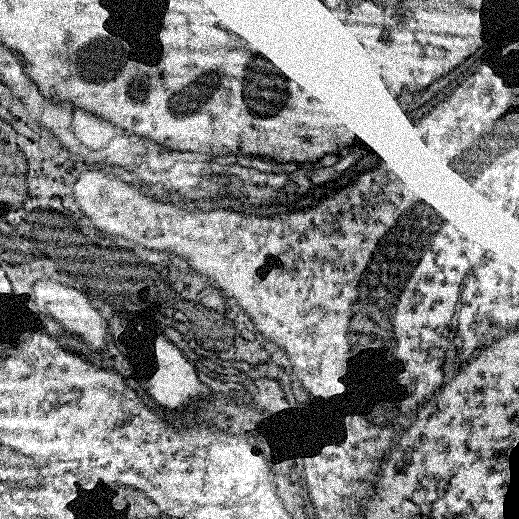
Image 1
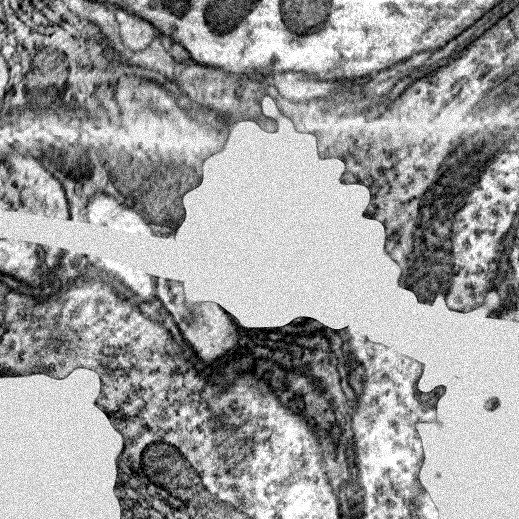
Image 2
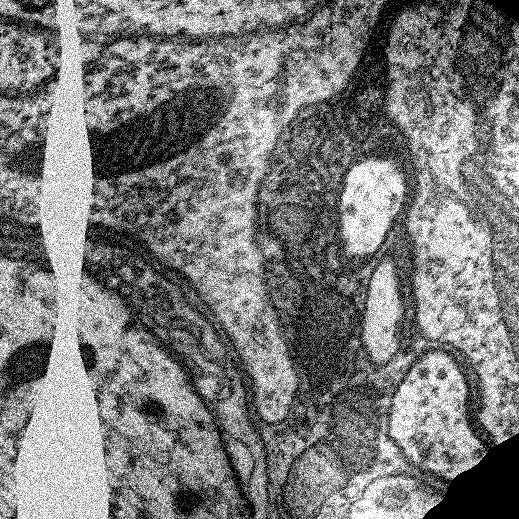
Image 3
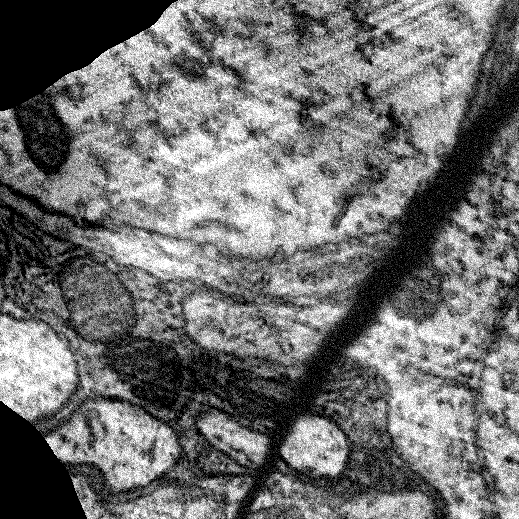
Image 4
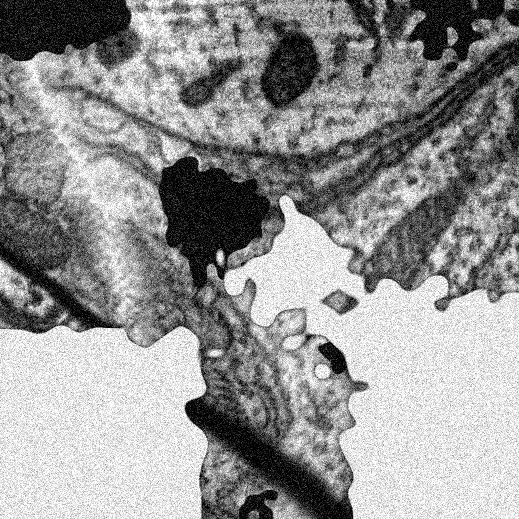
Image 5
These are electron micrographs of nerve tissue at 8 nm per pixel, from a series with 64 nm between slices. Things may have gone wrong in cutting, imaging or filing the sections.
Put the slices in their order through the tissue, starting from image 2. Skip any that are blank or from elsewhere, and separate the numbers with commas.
2, 1, 5, 3, 4

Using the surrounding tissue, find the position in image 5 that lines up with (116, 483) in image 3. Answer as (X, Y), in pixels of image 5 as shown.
(184, 7)

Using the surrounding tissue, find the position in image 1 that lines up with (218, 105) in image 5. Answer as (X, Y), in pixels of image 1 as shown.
(205, 118)

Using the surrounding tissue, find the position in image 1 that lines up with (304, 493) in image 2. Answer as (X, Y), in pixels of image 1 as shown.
(264, 514)

